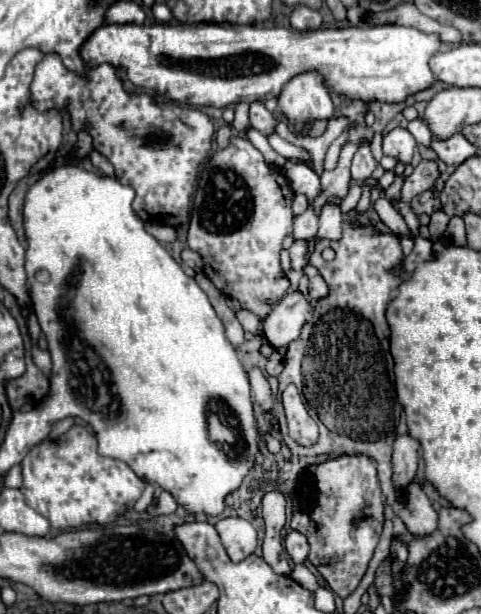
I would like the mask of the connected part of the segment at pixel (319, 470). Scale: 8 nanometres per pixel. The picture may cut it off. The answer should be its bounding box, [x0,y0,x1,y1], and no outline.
[290,456,384,598]

